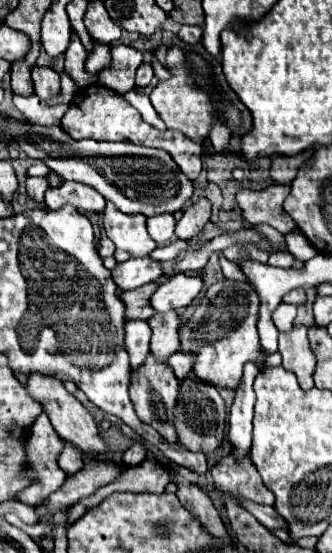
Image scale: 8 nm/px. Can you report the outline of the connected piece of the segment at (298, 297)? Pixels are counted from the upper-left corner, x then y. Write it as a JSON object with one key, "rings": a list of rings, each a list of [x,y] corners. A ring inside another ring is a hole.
{"rings":[[[292,289],[288,295],[284,295],[284,303],[290,303],[290,305],[296,305],[296,307],[300,307],[300,305],[304,305],[306,303],[306,293],[304,293],[304,289]]]}

